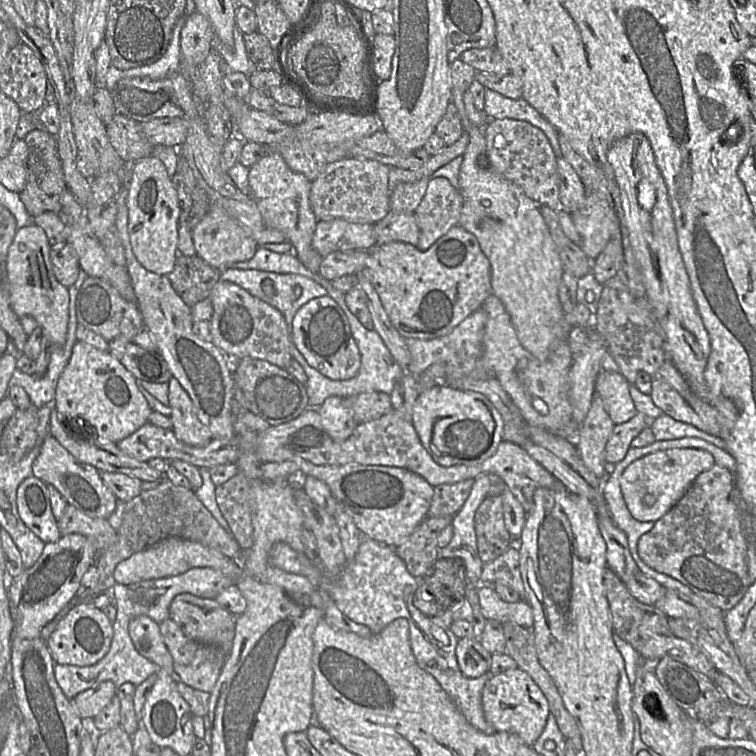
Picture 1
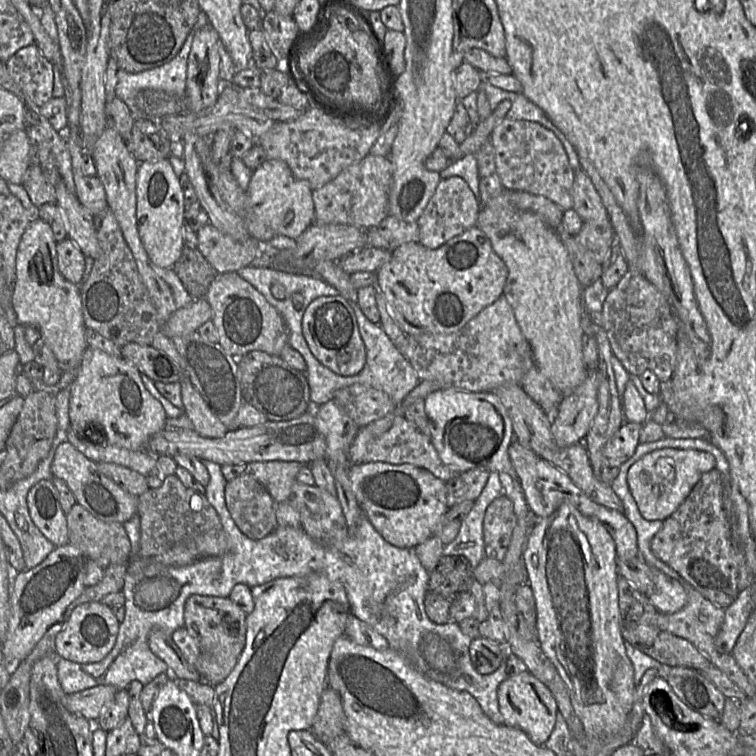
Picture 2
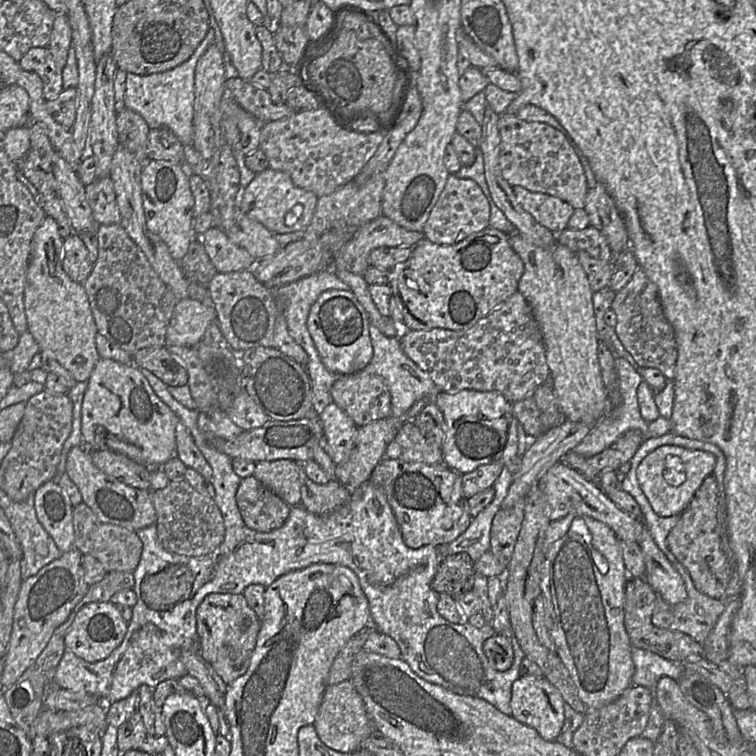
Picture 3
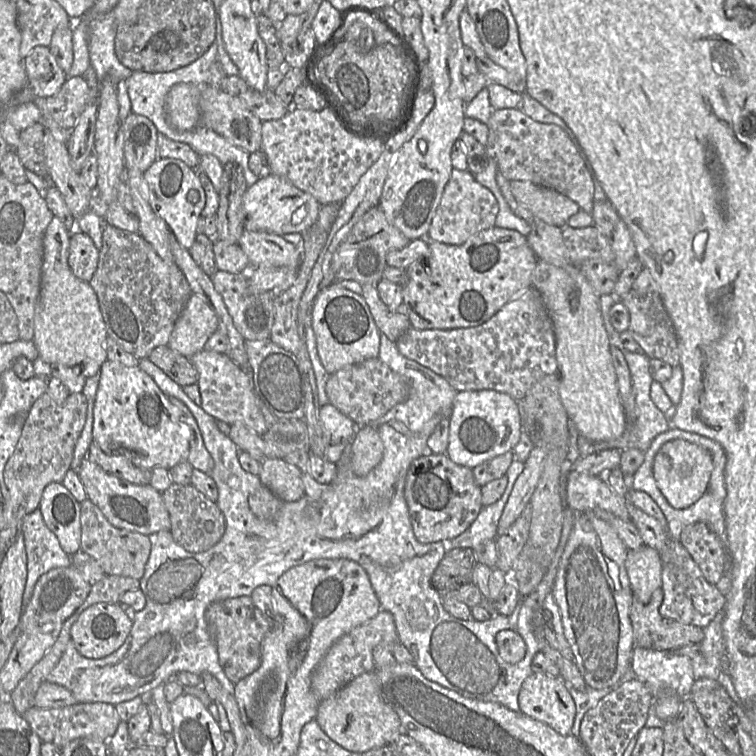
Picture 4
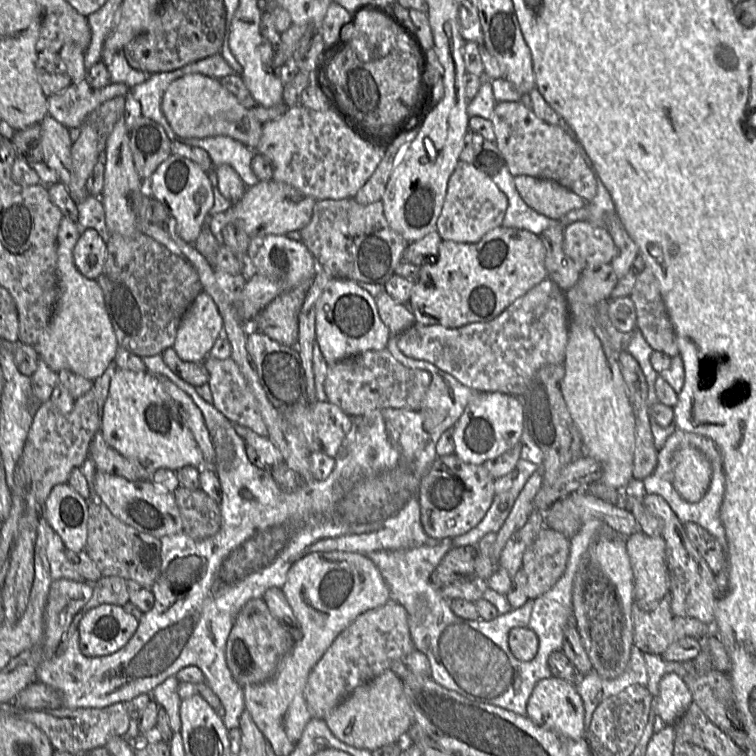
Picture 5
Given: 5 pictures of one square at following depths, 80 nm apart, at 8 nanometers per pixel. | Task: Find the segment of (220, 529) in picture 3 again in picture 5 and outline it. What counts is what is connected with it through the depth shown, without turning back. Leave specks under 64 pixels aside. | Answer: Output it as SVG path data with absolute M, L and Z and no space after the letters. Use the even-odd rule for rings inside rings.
M179 486L173 496L182 519L182 533L202 540L218 532L221 525L219 506L202 490Z

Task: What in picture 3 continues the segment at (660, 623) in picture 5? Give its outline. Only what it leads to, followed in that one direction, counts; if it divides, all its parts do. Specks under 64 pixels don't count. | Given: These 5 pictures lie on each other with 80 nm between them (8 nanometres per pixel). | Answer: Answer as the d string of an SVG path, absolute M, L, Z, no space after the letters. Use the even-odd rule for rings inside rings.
M630 578L625 587L625 629L631 645L651 651L659 656L676 662L685 663L688 659L704 657L704 646L691 636L677 631L656 627L652 615L658 599L657 593L644 578Z

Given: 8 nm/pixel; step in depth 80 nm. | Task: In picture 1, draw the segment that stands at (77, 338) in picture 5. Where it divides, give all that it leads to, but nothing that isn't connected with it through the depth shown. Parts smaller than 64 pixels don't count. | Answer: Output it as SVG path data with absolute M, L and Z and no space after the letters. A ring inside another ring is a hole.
M35 225L19 228L5 258L10 303L16 316L33 317L52 346L63 346L68 332L69 287L57 280L50 259L51 245L45 231Z

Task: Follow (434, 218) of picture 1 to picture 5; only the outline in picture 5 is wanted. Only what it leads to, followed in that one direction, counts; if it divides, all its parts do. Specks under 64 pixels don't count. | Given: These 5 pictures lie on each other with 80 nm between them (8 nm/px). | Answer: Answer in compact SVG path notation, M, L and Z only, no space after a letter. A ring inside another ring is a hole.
M459 161L449 177L443 207L435 231L444 241L476 243L490 230L500 227L507 210L506 195L472 163Z

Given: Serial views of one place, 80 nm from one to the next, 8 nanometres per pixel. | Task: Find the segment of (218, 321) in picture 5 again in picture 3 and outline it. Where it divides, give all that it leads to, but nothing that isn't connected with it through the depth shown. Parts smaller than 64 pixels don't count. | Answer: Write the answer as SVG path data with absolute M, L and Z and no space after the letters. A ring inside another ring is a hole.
M190 297L179 301L173 311L166 345L192 348L202 341L207 327L216 321L214 308Z

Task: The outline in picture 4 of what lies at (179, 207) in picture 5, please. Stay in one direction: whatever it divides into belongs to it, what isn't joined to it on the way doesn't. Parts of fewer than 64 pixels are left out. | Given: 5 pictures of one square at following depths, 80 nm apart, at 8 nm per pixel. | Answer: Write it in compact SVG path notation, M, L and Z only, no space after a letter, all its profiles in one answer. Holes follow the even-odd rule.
M159 158L143 174L148 201L154 212L167 223L182 247L189 250L196 236L198 221L206 203L205 191L194 168L175 158Z

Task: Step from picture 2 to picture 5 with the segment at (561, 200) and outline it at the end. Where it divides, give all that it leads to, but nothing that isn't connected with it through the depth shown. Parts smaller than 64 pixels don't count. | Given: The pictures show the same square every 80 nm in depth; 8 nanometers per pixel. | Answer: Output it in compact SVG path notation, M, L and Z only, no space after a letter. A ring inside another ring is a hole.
M521 101L497 102L491 121L495 143L514 177L526 175L553 180L582 197L586 203L592 201L597 190L594 173L588 167L579 143L562 128L543 121Z

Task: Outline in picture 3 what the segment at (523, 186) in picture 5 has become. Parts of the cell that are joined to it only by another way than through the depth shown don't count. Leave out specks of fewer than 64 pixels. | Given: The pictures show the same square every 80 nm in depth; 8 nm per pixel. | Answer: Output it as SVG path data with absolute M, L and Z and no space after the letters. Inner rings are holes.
M512 186L512 191L520 206L540 225L553 233L560 233L567 228L574 208L560 198L532 192L521 186Z

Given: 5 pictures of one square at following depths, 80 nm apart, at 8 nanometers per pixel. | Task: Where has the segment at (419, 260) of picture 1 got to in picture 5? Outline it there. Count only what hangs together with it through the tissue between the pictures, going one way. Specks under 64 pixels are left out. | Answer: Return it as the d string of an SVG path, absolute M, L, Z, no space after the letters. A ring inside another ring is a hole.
M500 226L487 232L476 243L443 240L436 259L419 266L419 277L411 290L409 305L404 305L413 312L418 324L459 328L496 318L518 297L547 278L545 247L539 236L526 230Z

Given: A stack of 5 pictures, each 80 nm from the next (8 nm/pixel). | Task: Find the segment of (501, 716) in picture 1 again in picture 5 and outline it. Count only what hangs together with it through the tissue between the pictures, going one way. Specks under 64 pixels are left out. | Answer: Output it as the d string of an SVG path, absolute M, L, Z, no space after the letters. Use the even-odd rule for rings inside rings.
M560 678L540 680L534 687L527 703L527 716L536 725L555 731L571 739L585 738L584 706L575 685Z

